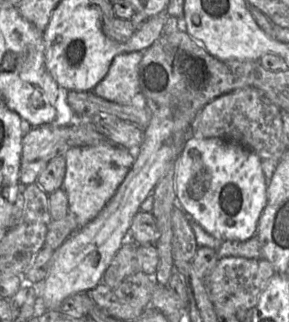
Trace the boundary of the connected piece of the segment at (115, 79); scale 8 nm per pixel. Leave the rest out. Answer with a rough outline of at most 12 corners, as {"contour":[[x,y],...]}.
{"contour":[[138,51],[115,56],[89,92],[144,108]]}

